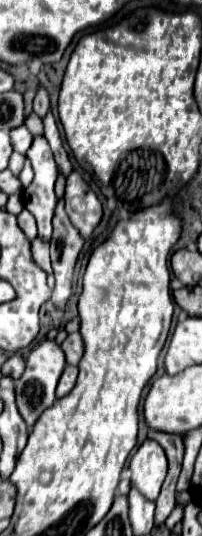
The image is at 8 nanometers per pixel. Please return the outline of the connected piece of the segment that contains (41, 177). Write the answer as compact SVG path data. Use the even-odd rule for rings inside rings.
M36 136L26 158L32 162L34 180L24 190L22 200L38 224L38 238L48 242L52 240L52 216L56 208L54 182L58 178L58 168L44 136Z

